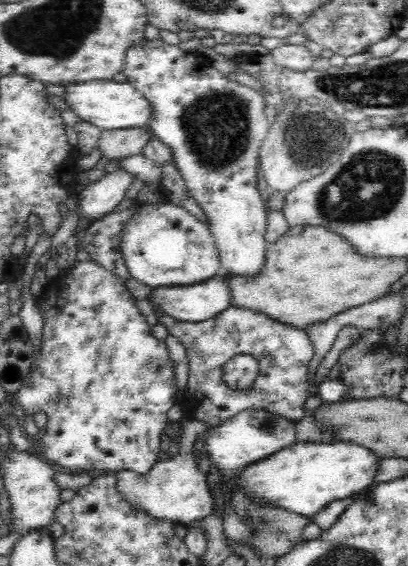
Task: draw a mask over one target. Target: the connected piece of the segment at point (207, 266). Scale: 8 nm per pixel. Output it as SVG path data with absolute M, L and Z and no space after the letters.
M169 201L159 205L134 202L133 206L133 216L122 228L120 238L120 252L129 276L152 288L199 284L218 274L220 255L206 223Z

